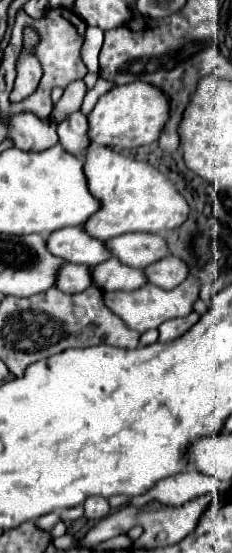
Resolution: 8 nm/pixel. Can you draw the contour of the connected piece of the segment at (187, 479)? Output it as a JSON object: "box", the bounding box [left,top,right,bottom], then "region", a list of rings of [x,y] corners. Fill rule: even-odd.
{"box":[131,470,215,506],"region":[[[187,470],[187,472],[179,472],[169,478],[159,480],[153,490],[147,490],[147,494],[139,494],[139,496],[131,498],[131,504],[143,506],[151,500],[159,500],[163,504],[179,506],[179,504],[185,504],[187,500],[193,500],[211,490],[215,490],[215,480],[211,476],[203,476],[201,472]]]}

